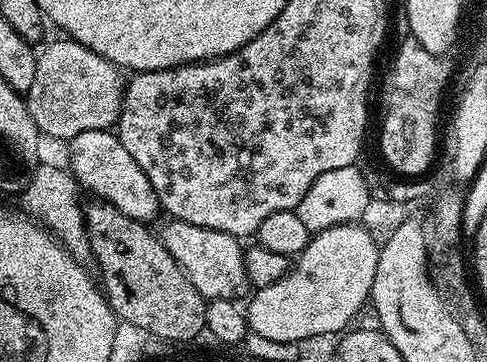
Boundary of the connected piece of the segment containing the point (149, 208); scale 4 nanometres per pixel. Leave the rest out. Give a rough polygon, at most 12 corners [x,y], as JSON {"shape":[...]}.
{"shape":[[113,130],[68,140],[83,192],[141,223],[160,215],[152,181]]}

